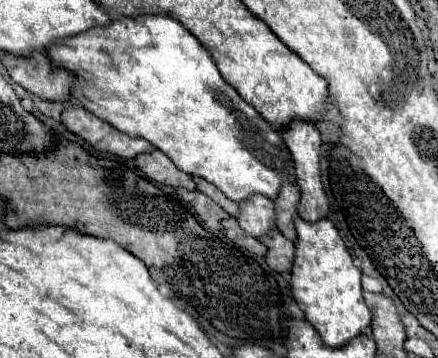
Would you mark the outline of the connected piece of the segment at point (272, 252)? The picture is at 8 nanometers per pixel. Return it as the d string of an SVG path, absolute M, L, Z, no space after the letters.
M274 229L274 233L268 233L266 237L260 237L260 241L268 247L266 263L278 273L290 273L294 265L294 243L282 237L278 229Z

